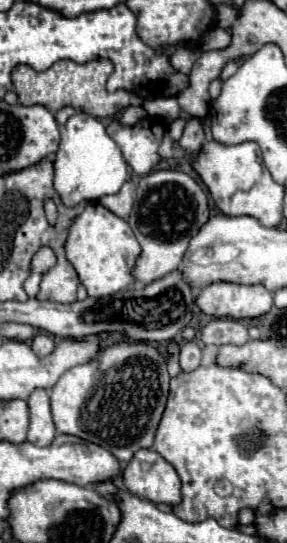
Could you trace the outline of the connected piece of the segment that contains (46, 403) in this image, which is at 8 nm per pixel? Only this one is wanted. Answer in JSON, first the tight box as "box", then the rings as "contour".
{"box":[28,389,54,447],"contour":[[[36,389],[28,397],[28,407],[30,407],[30,429],[28,429],[28,441],[46,447],[54,439],[54,423],[52,423],[52,413],[50,413],[50,399],[44,389]]]}

